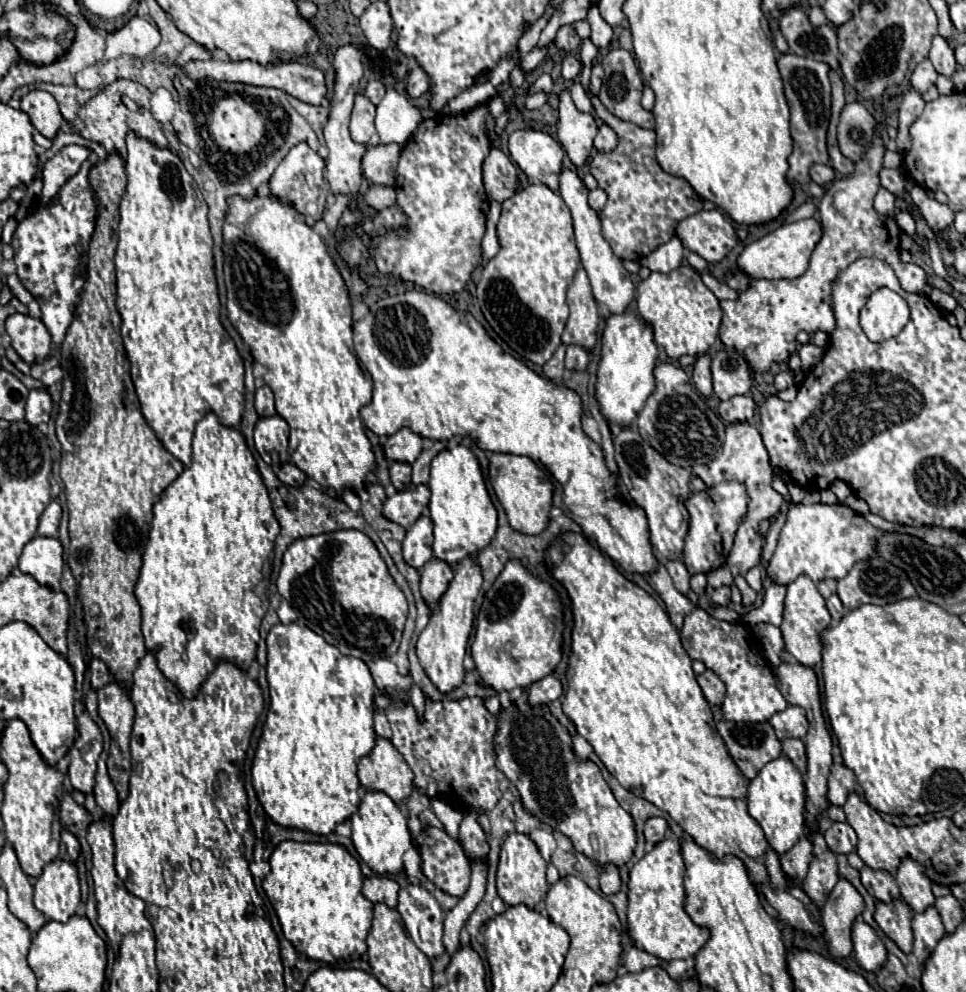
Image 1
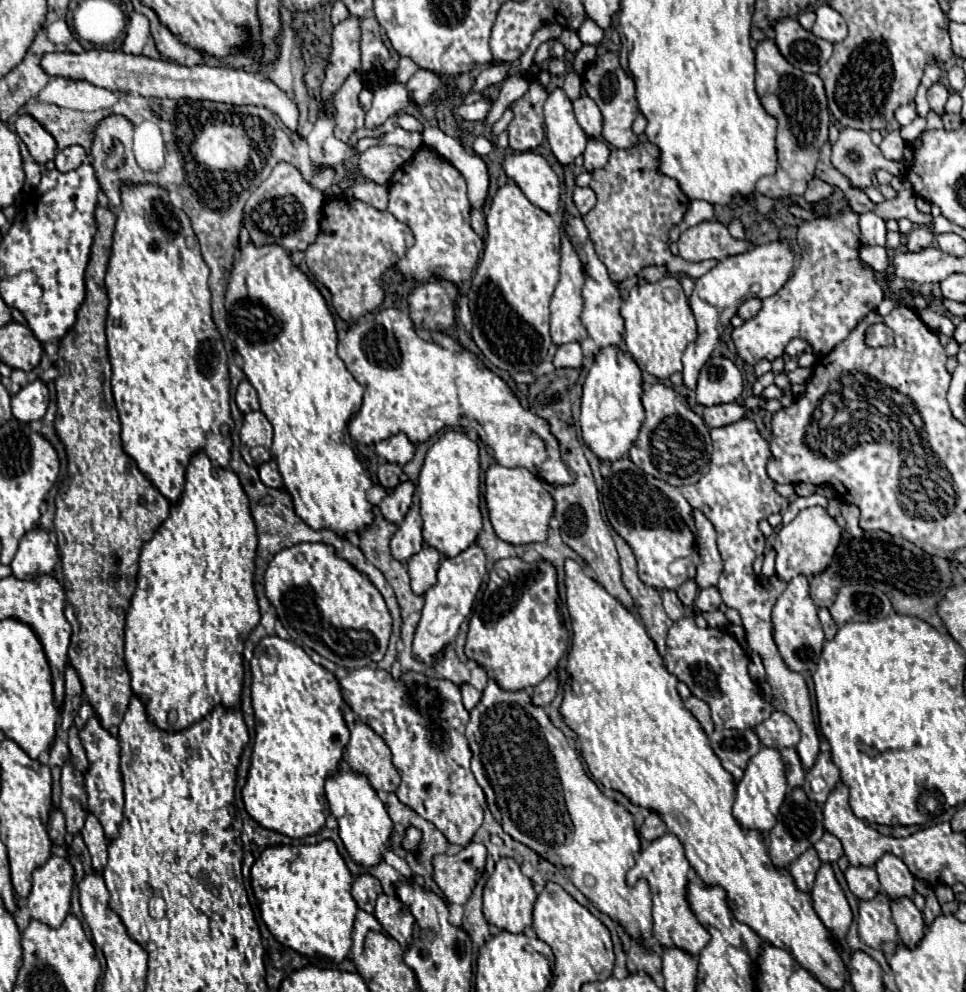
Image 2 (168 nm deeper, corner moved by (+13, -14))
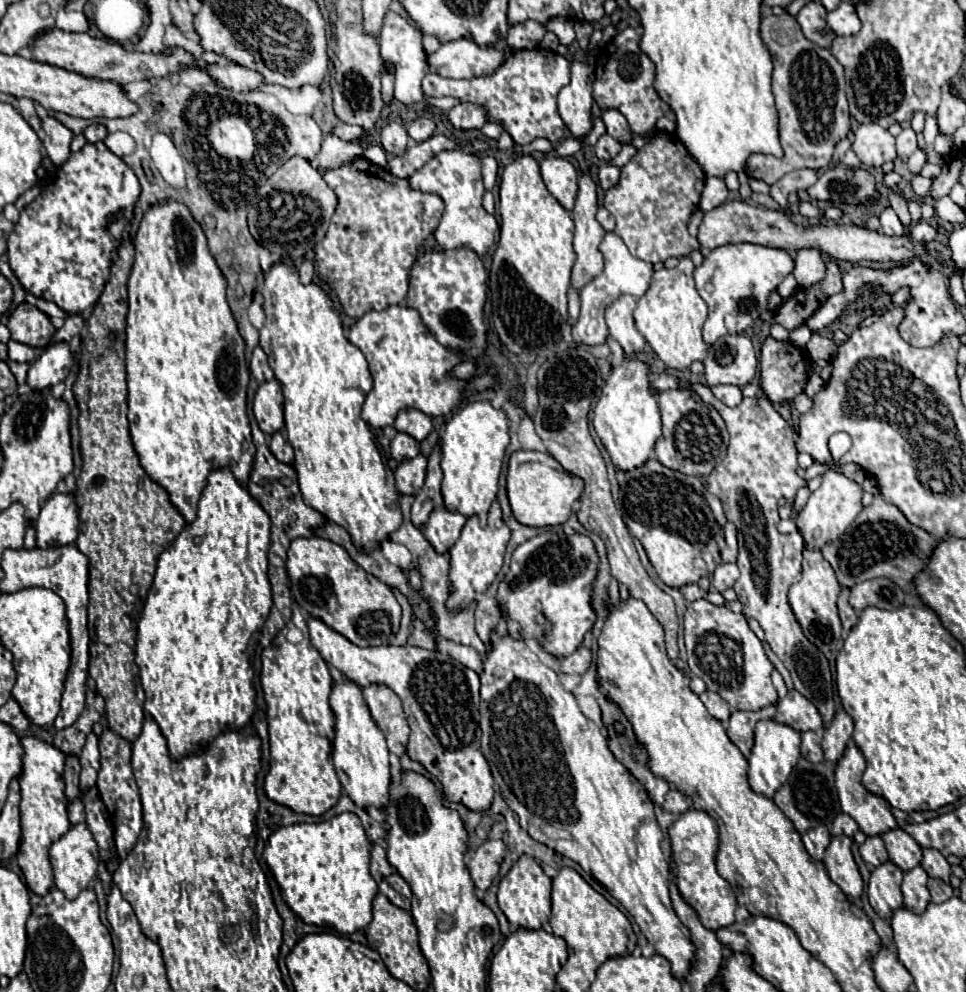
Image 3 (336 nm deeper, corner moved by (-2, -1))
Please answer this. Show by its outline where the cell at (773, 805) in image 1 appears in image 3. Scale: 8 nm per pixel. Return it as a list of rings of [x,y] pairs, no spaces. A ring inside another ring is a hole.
[[[759,720],[755,724],[755,744],[749,754],[749,786],[755,792],[761,792],[771,798],[775,790],[783,786],[785,780],[789,778],[799,758],[799,746],[801,746],[801,734],[791,726],[781,724],[777,720]]]

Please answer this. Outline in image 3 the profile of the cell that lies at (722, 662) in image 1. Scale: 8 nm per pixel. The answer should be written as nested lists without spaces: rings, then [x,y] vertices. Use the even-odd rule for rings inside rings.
[[[701,598],[687,604],[683,624],[689,668],[705,680],[707,690],[719,694],[735,710],[761,710],[777,700],[777,690],[771,684],[773,664],[743,614],[735,614],[725,606],[715,606]]]

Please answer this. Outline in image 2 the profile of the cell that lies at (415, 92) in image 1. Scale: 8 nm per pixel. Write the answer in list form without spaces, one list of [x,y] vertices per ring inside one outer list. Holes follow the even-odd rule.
[[[418,69],[410,77],[410,81],[406,83],[410,99],[416,105],[424,105],[438,87],[440,87],[440,77],[436,73],[432,73],[432,71],[426,71],[426,69]]]

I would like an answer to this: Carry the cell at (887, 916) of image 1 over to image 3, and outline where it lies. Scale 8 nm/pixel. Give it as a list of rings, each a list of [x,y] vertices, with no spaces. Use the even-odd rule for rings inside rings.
[[[891,860],[871,870],[867,896],[871,906],[881,918],[891,918],[893,910],[903,906],[901,878],[903,878],[903,870],[899,870],[899,866],[895,866]]]

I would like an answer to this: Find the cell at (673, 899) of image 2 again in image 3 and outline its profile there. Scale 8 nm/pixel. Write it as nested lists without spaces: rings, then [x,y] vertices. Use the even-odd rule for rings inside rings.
[[[689,808],[669,828],[669,840],[671,840],[673,860],[677,868],[679,890],[683,898],[697,910],[703,926],[709,930],[717,930],[717,928],[733,924],[735,922],[733,912],[737,908],[735,892],[731,884],[717,874],[717,868],[715,868],[715,856],[719,850],[719,828],[715,818],[711,818],[703,810]]]

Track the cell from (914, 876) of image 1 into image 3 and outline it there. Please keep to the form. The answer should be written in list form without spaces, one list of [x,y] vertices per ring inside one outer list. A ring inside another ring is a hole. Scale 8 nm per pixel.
[[[893,828],[881,834],[885,848],[889,852],[889,860],[893,860],[901,870],[911,870],[923,858],[921,846],[901,828]]]

